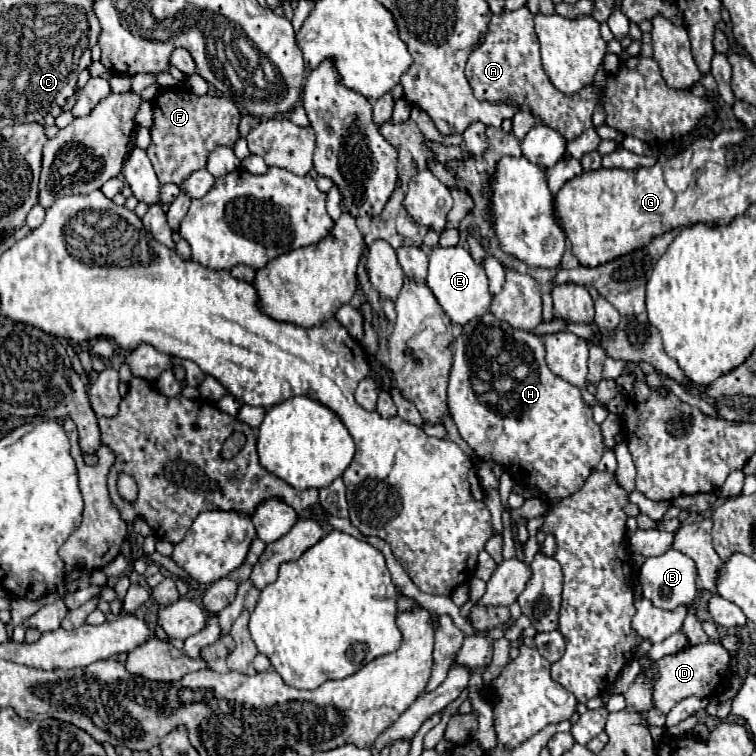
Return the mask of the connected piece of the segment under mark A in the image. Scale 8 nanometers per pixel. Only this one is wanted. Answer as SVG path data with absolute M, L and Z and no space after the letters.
M528 7L504 15L492 15L484 43L478 45L468 59L466 77L478 101L520 107L526 105L534 115L542 119L544 125L560 131L566 141L572 141L576 137L576 121L580 123L578 127L590 127L598 99L598 93L592 85L584 87L572 97L566 97L550 83L548 75L542 69L538 37L534 31L534 15L528 11Z

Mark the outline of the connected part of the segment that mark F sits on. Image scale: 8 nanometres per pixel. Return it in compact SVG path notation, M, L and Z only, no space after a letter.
M188 87L162 89L154 101L154 129L152 145L148 147L150 163L162 185L176 183L182 185L186 177L198 169L206 167L208 155L220 147L234 147L238 141L238 121L240 113L236 105L224 97L198 97Z

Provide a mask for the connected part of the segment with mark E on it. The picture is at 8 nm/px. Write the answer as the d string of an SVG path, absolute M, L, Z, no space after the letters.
M434 247L430 251L430 267L428 267L428 281L426 285L434 293L440 307L452 319L452 323L466 325L474 317L482 317L490 309L492 295L488 291L488 277L484 269L474 263L472 255L464 247Z

